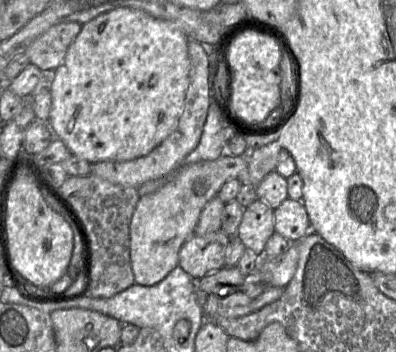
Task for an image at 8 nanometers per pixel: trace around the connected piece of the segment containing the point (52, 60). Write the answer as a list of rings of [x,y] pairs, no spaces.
[[[77,22],[56,24],[38,37],[25,50],[30,63],[44,73],[53,73],[63,62],[67,50],[81,30]]]

